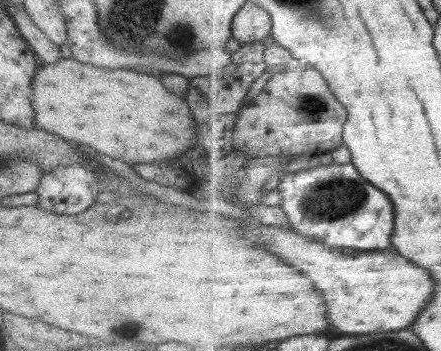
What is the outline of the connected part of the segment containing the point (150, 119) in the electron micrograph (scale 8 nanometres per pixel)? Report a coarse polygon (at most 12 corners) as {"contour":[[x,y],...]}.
{"contour":[[37,70],[35,126],[127,164],[197,142],[155,76]]}

